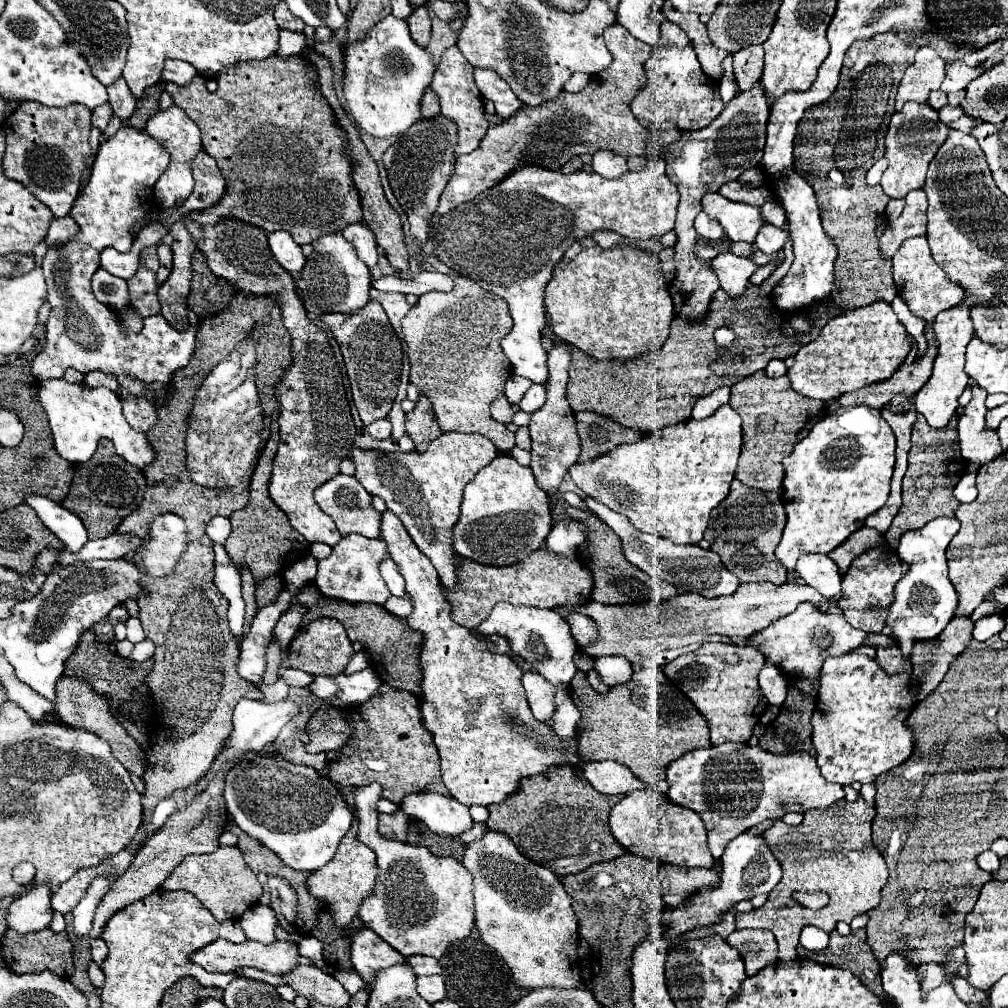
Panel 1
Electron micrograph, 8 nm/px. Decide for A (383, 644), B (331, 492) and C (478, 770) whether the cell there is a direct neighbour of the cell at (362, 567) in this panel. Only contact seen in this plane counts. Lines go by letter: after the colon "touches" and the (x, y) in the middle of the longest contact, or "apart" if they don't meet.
A: touches (342, 598)
B: touches (361, 534)
C: touches (386, 545)

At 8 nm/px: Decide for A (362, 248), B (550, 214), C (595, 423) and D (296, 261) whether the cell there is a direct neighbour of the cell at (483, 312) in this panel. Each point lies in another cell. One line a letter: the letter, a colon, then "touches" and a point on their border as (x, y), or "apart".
A: apart
B: touches (508, 312)
C: apart
D: apart

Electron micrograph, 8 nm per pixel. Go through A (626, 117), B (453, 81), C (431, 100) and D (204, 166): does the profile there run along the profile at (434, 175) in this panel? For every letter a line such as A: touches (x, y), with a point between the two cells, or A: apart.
A: touches (446, 185)
B: touches (457, 130)
C: touches (430, 117)
D: apart

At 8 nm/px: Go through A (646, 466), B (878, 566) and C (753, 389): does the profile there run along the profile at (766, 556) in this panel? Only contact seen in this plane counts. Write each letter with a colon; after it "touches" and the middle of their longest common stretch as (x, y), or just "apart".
A: touches (716, 506)
B: apart
C: touches (745, 483)

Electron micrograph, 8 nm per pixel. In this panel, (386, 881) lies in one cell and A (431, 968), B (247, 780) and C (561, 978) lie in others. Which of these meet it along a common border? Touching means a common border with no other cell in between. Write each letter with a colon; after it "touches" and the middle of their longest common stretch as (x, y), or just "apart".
A: touches (423, 954)
B: touches (354, 812)
C: touches (472, 891)

